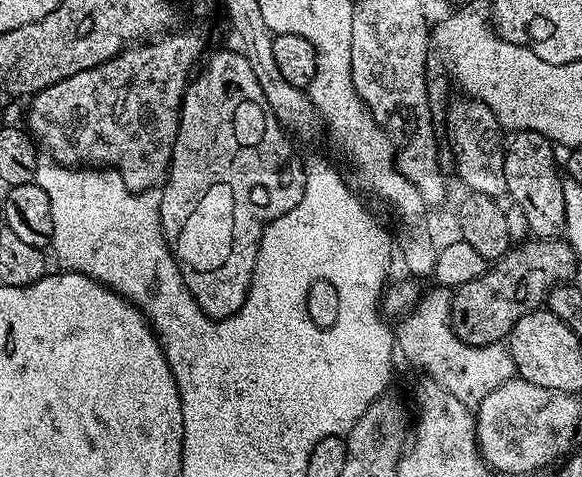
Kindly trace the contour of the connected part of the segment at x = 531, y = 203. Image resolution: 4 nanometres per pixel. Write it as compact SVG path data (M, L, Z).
M519 131L509 136L504 157L506 195L519 207L520 218L528 221L535 239L557 239L566 230L563 176L560 163L554 160L555 144L535 131Z

